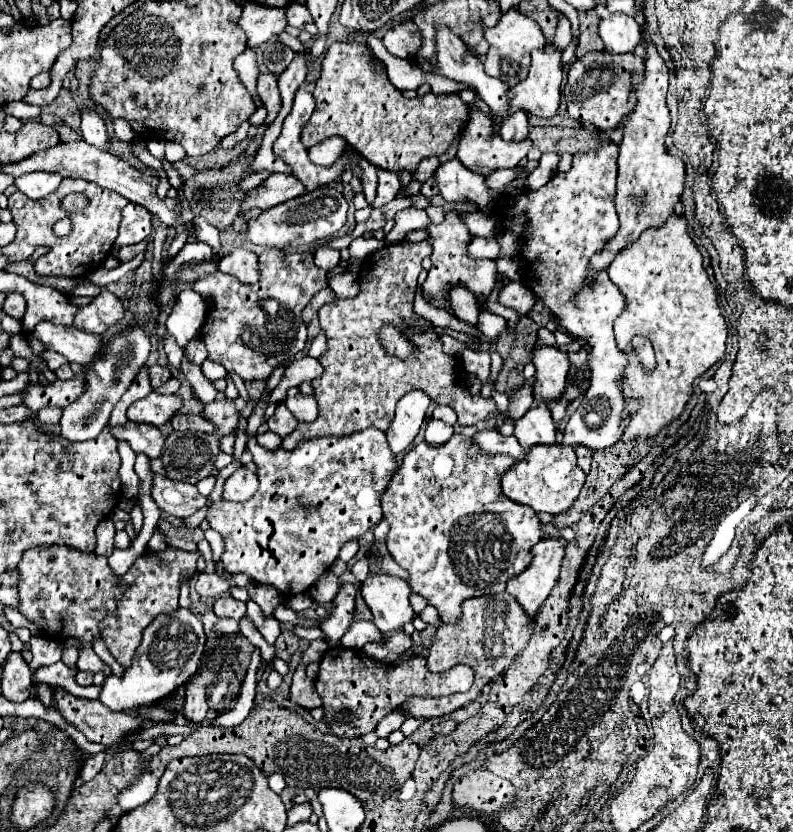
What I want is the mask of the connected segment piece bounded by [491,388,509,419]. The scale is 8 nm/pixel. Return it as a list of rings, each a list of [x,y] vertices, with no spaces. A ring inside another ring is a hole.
[[[493,388],[491,398],[495,401],[500,414],[504,419],[508,418],[508,395],[506,393],[500,393],[495,388]]]

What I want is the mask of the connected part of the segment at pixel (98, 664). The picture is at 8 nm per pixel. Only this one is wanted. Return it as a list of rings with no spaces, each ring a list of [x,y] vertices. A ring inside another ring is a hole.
[[[92,646],[79,650],[77,667],[79,671],[90,671],[94,674],[103,672],[106,678],[112,674],[110,667],[98,657]]]

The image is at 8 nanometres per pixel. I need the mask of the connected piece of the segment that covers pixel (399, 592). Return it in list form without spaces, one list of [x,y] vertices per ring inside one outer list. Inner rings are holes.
[[[370,572],[360,586],[360,592],[382,634],[390,634],[400,630],[406,622],[412,622],[414,610],[408,602],[410,586],[406,580],[386,572]]]

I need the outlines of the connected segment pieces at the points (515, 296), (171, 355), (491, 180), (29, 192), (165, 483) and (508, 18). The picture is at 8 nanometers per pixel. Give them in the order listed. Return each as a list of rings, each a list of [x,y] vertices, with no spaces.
[[[506,282],[498,294],[498,302],[520,314],[528,314],[536,302],[536,296],[522,282]]]
[[[164,334],[164,350],[166,350],[166,356],[168,356],[168,364],[170,364],[170,370],[176,374],[180,370],[180,362],[184,358],[184,350],[174,342],[174,338],[170,338],[168,334]]]
[[[514,168],[514,170],[498,170],[498,172],[492,172],[492,174],[486,176],[486,184],[496,194],[502,194],[506,184],[510,184],[516,178],[516,174],[518,174],[518,168]]]
[[[34,172],[34,174],[24,174],[16,178],[16,188],[26,194],[28,198],[44,198],[50,192],[54,192],[60,186],[62,178],[56,172]]]
[[[152,474],[152,498],[160,510],[176,518],[186,518],[208,502],[208,498],[202,496],[196,486],[172,482],[162,474]]]
[[[510,10],[506,14],[502,14],[502,18],[498,20],[498,24],[494,28],[488,28],[484,32],[486,42],[490,44],[490,50],[486,54],[486,74],[504,80],[506,86],[518,84],[520,80],[524,80],[524,76],[528,76],[528,66],[530,66],[530,52],[534,48],[542,48],[546,44],[546,38],[540,30],[540,26],[534,20],[528,20],[528,16],[520,14],[518,10]]]

